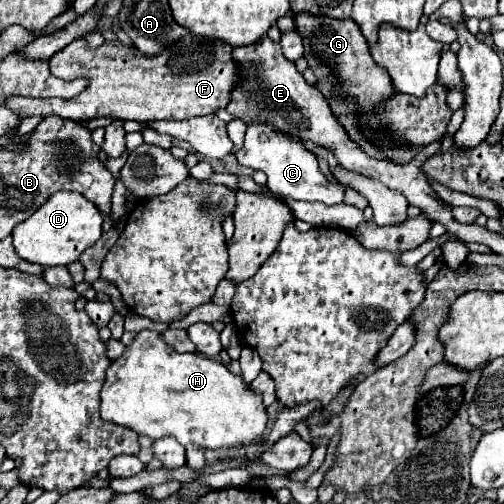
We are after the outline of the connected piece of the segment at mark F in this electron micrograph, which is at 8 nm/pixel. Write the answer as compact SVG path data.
M187 33L179 41L167 45L157 55L143 55L133 45L125 45L117 39L105 41L97 49L93 49L85 39L75 39L71 45L67 45L67 49L55 53L49 65L51 73L59 79L89 79L89 87L79 97L71 101L11 97L7 105L25 117L57 115L73 121L109 115L123 121L157 121L213 115L229 105L231 91L239 83L239 65L231 57L231 51L233 47L223 41L197 37L193 33Z

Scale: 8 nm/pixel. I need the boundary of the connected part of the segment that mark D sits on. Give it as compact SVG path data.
M57 191L31 217L15 225L11 237L17 255L29 263L37 263L43 267L69 265L77 261L79 255L101 237L101 225L101 213L81 193Z

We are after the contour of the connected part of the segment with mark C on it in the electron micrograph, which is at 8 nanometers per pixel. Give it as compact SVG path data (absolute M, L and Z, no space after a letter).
M251 125L245 133L245 145L237 153L237 161L243 167L251 167L257 171L263 171L267 175L267 187L277 193L285 195L297 201L309 201L309 203L325 203L325 205L337 205L345 197L343 185L331 185L329 179L321 173L317 159L311 151L303 147L301 141L275 133L271 125Z

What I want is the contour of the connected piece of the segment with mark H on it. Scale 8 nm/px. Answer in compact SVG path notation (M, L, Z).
M143 329L135 335L123 355L105 371L105 383L101 387L101 417L107 423L129 427L139 435L151 439L175 437L181 445L197 443L203 451L227 451L239 443L253 443L265 435L267 411L261 395L247 389L241 377L235 377L223 363L207 359L199 353L179 353L161 339L157 331Z

